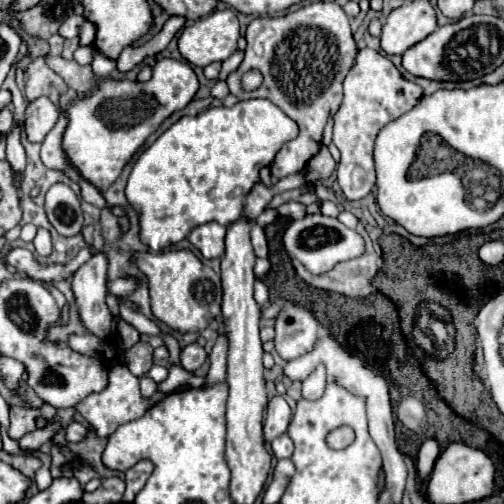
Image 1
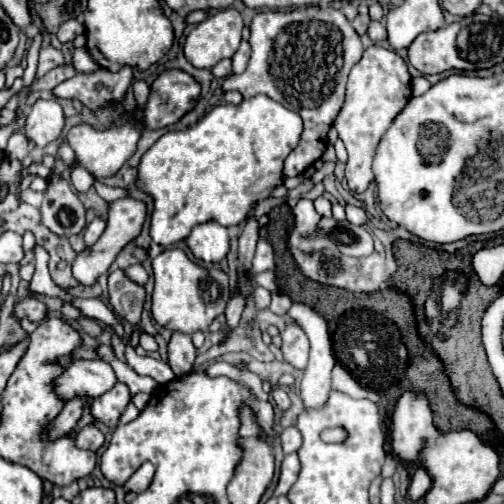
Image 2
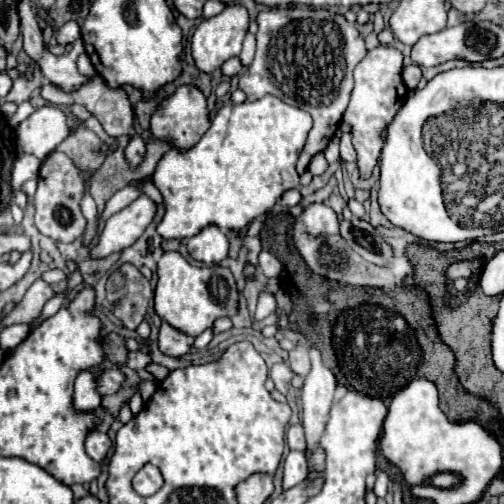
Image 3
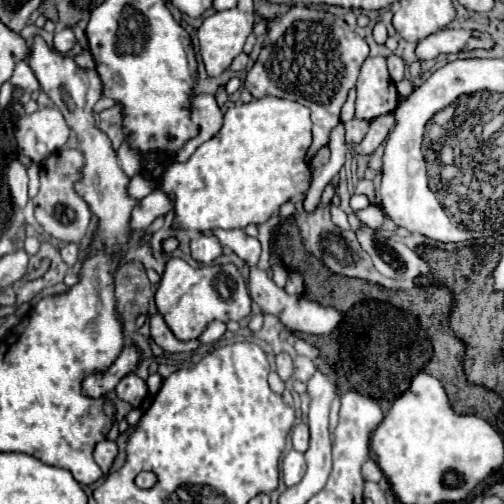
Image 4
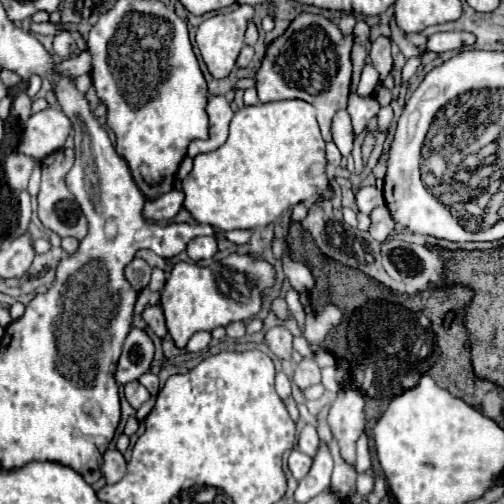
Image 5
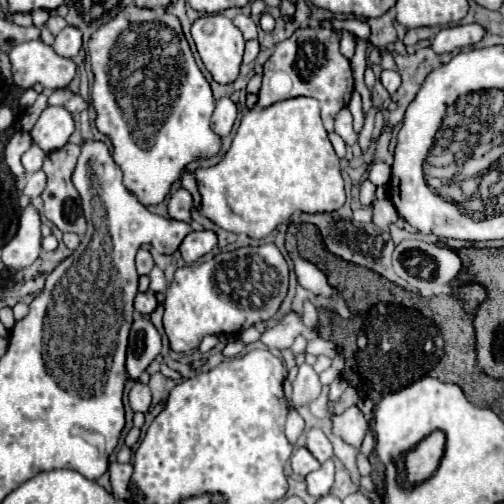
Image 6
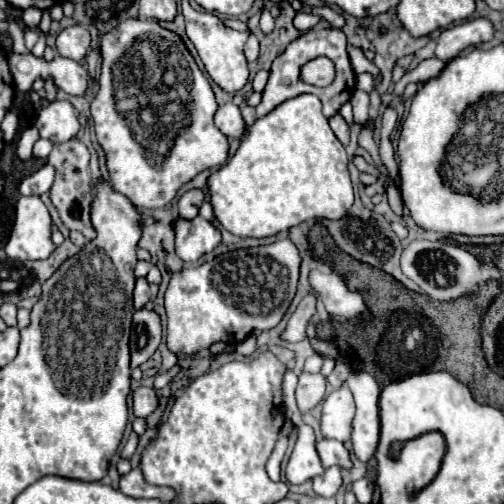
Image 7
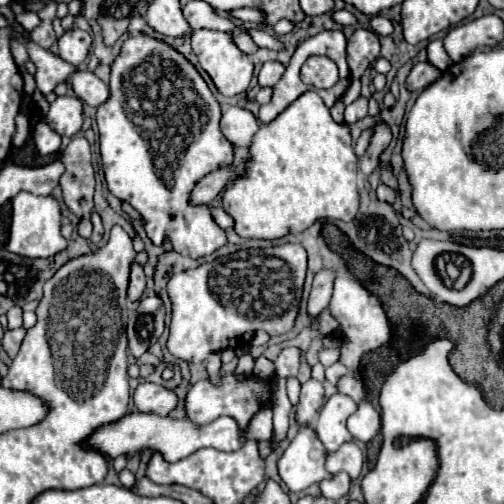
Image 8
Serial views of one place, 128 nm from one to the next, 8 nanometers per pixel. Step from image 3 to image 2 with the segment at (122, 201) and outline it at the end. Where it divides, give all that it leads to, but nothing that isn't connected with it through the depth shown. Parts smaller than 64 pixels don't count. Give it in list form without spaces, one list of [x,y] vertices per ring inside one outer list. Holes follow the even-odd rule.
[[[96,218],[92,224],[88,224],[88,228],[86,228],[86,232],[84,232],[86,248],[90,248],[90,246],[100,238],[100,234],[104,232],[104,228],[106,228],[106,222],[100,220],[100,218]]]

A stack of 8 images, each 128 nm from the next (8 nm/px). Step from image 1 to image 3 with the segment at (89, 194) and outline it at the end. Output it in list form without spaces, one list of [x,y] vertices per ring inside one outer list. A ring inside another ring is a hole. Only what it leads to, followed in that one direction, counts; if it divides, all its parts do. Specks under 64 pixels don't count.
[[[140,194],[130,206],[106,220],[106,226],[98,234],[96,244],[90,246],[88,256],[98,260],[132,246],[144,234],[144,228],[152,222],[154,214],[156,204],[148,196]]]

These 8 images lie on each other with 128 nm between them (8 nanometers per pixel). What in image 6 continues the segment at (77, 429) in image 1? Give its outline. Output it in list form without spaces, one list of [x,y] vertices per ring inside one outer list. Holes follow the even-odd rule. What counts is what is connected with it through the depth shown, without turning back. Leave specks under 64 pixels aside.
[[[110,462],[108,466],[110,472],[110,484],[112,484],[112,492],[118,498],[126,498],[134,492],[134,488],[130,486],[130,476],[132,476],[132,464],[120,464],[120,462]]]

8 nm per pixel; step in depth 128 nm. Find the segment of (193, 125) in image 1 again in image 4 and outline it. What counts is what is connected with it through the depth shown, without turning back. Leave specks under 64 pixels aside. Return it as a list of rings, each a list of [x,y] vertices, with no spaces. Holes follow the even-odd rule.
[[[264,96],[242,106],[230,106],[220,132],[186,162],[168,162],[160,176],[158,190],[174,194],[176,218],[172,228],[208,232],[266,222],[284,202],[308,190],[310,164],[304,162],[304,154],[310,144],[310,110],[302,104]]]

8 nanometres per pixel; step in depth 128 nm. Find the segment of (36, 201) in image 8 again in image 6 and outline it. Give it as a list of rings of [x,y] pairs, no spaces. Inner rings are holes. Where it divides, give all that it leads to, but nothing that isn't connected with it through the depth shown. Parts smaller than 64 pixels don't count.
[[[32,204],[24,208],[16,236],[2,248],[6,268],[26,268],[40,256],[40,216]]]

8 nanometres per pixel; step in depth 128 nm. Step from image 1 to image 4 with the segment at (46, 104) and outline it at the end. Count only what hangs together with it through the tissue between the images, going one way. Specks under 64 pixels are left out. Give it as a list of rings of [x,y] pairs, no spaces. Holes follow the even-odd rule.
[[[42,108],[18,120],[16,142],[20,154],[40,164],[66,144],[68,134],[70,128],[62,112],[58,108]]]

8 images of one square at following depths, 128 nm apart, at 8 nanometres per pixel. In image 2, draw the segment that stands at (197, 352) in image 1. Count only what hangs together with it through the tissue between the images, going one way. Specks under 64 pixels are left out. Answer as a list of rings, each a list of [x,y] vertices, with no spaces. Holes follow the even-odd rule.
[[[174,332],[172,340],[168,344],[168,364],[172,368],[172,372],[180,378],[192,372],[196,360],[196,348],[190,340],[188,334],[182,332]]]

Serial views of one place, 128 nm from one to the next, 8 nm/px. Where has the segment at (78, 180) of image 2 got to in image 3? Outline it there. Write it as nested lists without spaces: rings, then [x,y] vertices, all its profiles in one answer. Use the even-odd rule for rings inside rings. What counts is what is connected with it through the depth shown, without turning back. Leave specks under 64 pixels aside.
[[[86,192],[86,194],[82,196],[80,206],[82,206],[82,214],[84,214],[84,218],[88,220],[88,228],[86,228],[88,232],[86,232],[86,236],[84,236],[84,242],[86,242],[86,244],[90,244],[90,242],[92,242],[92,238],[96,236],[96,224],[98,224],[96,202],[94,202],[94,198],[90,196],[90,192]]]

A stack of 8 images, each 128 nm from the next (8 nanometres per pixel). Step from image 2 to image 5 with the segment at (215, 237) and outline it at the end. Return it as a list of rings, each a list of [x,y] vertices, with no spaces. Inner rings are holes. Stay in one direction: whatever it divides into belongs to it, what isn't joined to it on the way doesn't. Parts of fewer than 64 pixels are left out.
[[[200,236],[200,238],[194,238],[188,248],[186,248],[188,256],[198,262],[198,260],[208,260],[212,258],[216,252],[218,252],[218,244],[216,244],[216,238],[212,236]]]

